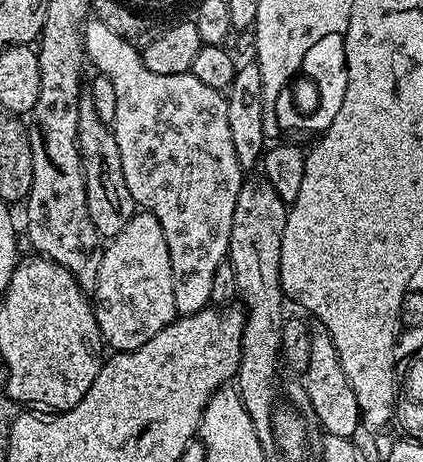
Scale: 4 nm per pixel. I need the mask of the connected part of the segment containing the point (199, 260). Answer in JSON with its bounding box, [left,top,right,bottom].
[82,19,244,351]

